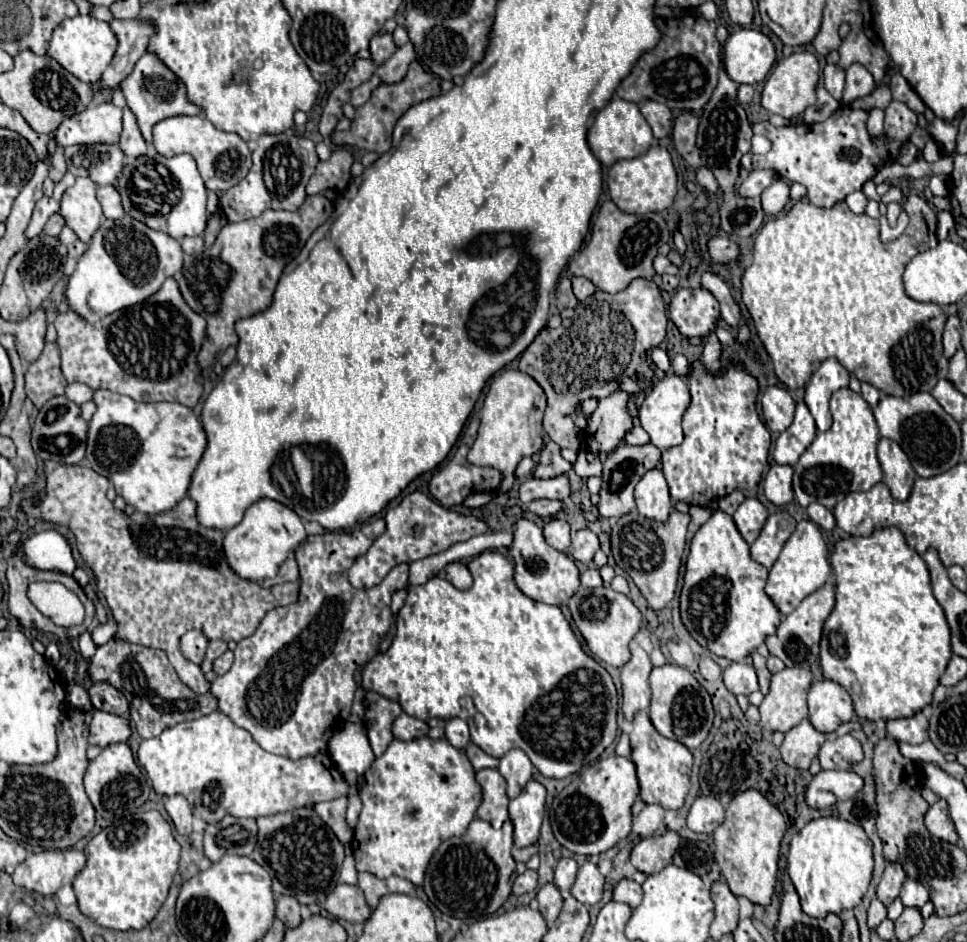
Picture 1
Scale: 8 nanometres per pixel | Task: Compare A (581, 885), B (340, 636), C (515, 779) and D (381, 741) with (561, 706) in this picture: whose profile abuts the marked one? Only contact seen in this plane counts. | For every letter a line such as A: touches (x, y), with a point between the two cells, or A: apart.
A: apart
B: touches (370, 660)
C: touches (523, 752)
D: touches (386, 698)

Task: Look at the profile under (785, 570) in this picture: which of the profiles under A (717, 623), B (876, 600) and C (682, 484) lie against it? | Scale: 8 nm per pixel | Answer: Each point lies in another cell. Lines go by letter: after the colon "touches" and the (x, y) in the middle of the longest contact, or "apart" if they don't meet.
A: touches (769, 596)
B: touches (830, 562)
C: apart

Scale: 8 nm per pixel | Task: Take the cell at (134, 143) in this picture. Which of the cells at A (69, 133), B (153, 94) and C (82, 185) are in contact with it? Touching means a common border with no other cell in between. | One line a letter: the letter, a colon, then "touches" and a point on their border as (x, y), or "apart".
A: touches (122, 125)
B: touches (137, 125)
C: apart

